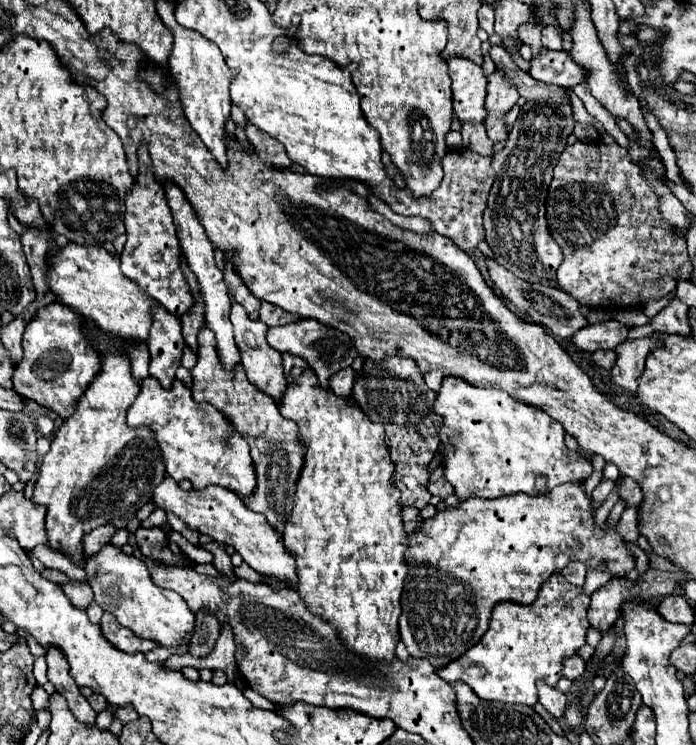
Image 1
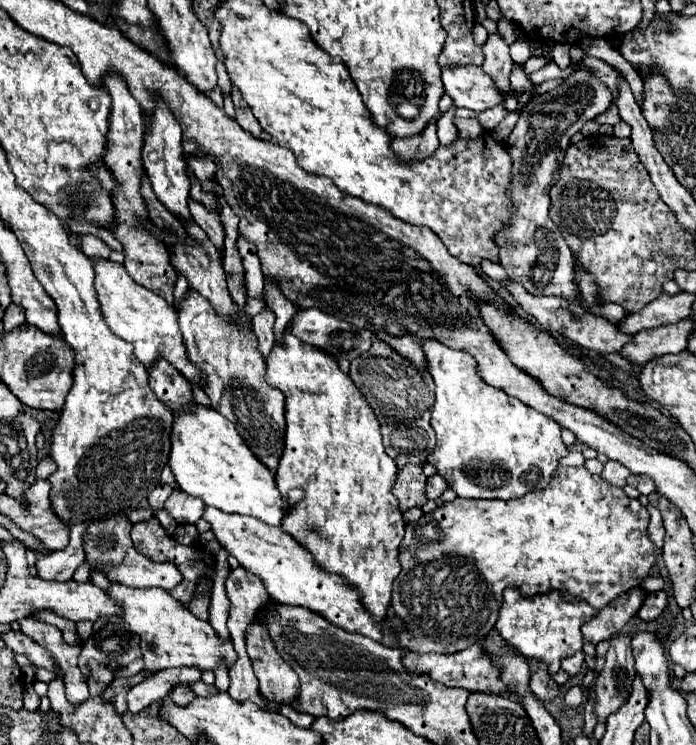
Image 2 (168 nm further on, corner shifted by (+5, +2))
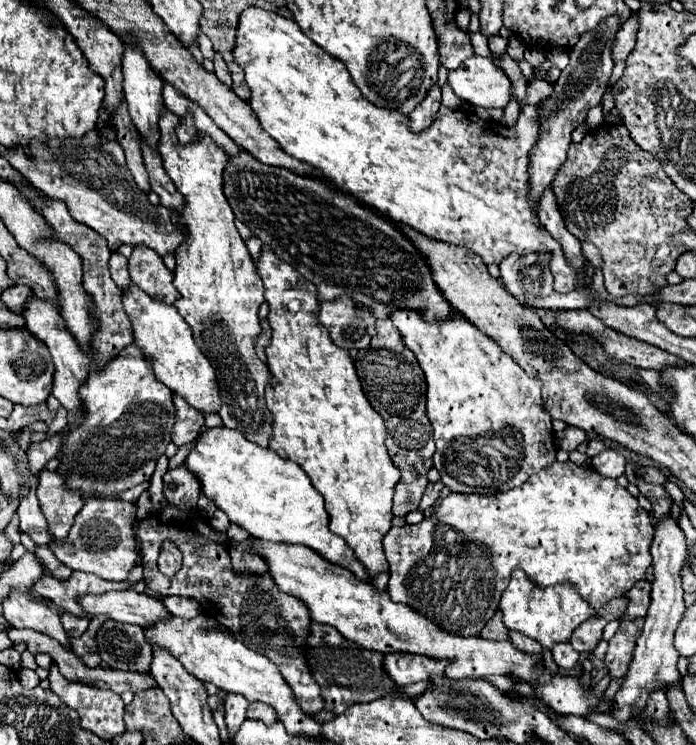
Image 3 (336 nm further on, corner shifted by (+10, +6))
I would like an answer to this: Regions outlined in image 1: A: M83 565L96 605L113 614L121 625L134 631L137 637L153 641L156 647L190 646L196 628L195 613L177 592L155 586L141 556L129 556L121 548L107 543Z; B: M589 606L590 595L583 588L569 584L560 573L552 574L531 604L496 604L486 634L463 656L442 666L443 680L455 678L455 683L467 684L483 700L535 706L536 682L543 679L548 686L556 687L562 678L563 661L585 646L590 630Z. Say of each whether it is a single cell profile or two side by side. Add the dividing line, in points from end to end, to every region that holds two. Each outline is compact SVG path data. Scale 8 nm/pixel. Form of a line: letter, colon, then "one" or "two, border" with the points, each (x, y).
A: one
B: one

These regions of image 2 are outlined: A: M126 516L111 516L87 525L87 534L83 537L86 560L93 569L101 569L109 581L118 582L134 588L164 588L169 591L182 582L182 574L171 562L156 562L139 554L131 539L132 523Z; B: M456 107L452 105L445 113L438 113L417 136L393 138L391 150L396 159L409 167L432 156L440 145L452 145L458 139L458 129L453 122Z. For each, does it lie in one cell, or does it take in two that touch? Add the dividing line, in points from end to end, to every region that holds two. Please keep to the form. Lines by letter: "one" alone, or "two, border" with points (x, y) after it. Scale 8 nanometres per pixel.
A: one
B: two, border (441, 114), (435, 123), (435, 134), (440, 144)

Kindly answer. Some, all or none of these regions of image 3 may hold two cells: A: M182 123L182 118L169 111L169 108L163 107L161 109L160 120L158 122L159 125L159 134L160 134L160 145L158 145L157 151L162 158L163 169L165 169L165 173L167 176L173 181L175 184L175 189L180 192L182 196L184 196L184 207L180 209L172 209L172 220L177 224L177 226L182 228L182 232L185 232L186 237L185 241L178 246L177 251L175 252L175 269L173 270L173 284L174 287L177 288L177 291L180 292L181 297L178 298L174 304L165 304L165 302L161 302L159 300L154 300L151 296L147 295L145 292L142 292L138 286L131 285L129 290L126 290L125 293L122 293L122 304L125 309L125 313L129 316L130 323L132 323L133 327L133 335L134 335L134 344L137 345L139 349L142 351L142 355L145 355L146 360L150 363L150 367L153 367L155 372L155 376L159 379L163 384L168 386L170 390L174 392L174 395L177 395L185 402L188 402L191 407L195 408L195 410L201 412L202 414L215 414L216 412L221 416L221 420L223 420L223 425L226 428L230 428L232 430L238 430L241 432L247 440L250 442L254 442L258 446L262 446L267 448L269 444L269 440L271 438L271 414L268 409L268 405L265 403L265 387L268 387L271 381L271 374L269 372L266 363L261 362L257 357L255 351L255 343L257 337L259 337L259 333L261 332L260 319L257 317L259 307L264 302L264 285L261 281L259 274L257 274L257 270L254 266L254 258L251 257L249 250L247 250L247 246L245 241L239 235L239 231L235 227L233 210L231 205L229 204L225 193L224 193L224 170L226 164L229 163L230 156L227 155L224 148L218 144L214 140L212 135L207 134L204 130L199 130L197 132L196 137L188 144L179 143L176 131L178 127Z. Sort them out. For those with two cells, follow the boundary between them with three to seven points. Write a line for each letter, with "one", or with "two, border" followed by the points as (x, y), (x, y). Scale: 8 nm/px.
A: two, border (171, 305), (189, 326), (196, 345), (215, 369), (221, 403), (217, 410), (218, 412)

